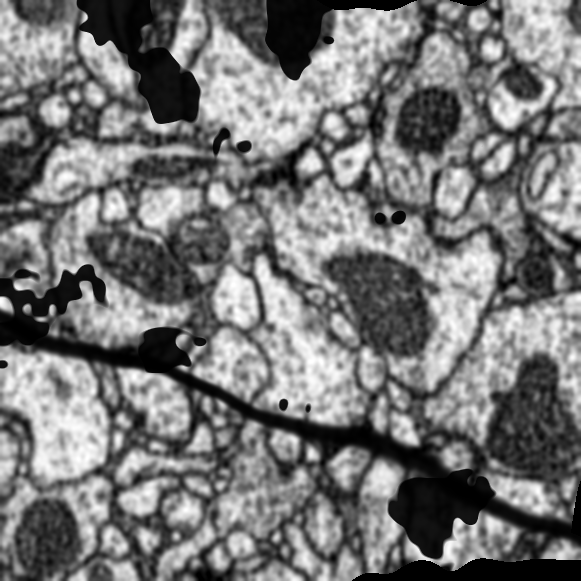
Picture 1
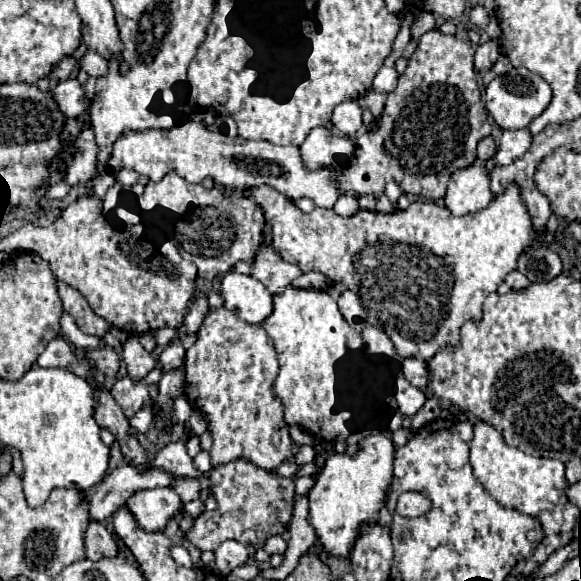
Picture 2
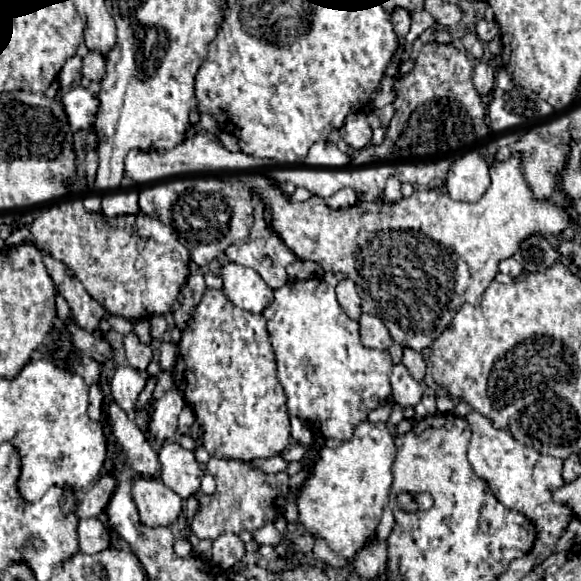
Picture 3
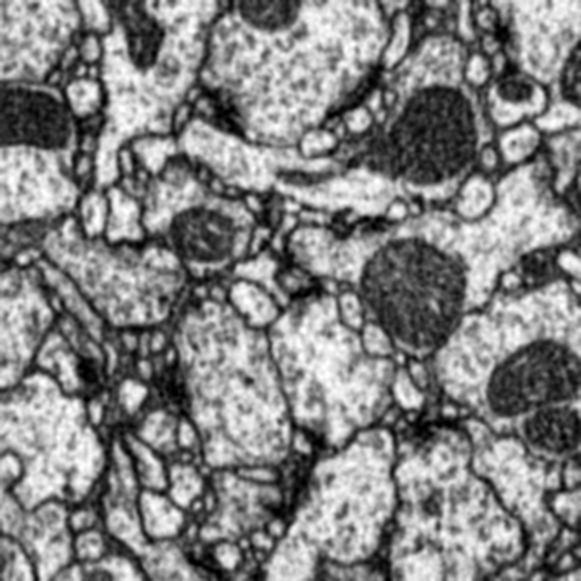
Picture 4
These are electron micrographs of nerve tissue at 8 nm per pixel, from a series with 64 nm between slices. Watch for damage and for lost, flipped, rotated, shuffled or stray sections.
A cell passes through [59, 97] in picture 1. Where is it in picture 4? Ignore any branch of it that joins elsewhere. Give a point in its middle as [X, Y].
[86, 98]

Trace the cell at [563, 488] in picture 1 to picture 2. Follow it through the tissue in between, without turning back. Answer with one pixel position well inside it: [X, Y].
[576, 471]

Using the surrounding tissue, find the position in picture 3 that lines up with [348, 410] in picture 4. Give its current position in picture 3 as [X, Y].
[346, 402]

